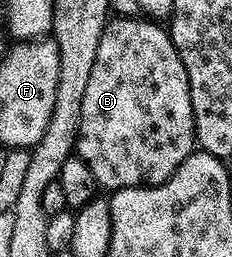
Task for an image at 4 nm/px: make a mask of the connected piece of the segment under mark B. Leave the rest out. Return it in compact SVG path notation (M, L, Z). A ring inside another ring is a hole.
M114 18L107 23L105 30L100 34L100 46L96 50L96 63L92 66L92 75L88 78L88 87L84 90L84 102L80 106L76 154L86 163L88 170L92 170L96 182L103 189L145 188L151 184L162 184L190 157L190 153L195 151L194 115L192 114L188 74L184 70L184 62L180 62L180 54L176 54L176 46L172 42L169 31L163 25L161 28L158 24L161 23L150 18Z

